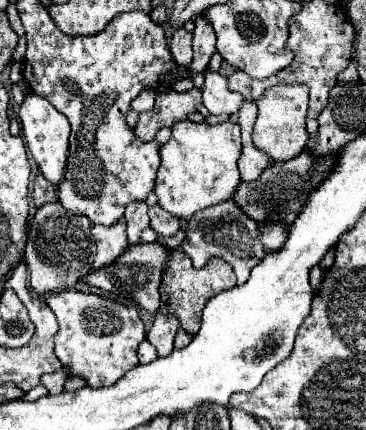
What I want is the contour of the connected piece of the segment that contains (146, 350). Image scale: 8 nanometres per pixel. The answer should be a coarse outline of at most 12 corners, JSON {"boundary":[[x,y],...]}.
{"boundary":[[145,340],[139,346],[139,362],[157,358],[155,348]]}

